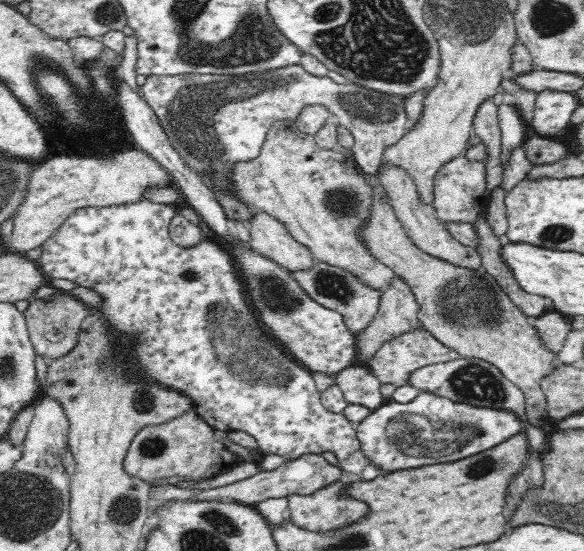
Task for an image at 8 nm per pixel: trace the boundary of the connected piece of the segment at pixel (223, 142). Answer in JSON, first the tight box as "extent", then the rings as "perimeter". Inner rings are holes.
{"extent":[141,65,409,224],"perimeter":[[[301,65],[281,67],[271,72],[258,72],[241,76],[202,75],[201,73],[183,73],[183,75],[149,75],[141,87],[141,93],[159,118],[169,141],[179,152],[189,168],[194,170],[214,193],[219,205],[225,211],[227,220],[248,224],[254,219],[256,209],[243,202],[233,192],[233,171],[241,161],[255,161],[263,149],[267,133],[275,121],[295,120],[308,105],[323,105],[329,108],[333,120],[339,120],[349,128],[353,136],[352,150],[358,167],[367,174],[376,174],[380,169],[382,151],[387,145],[393,145],[406,134],[409,128],[407,112],[404,109],[404,97],[389,95],[359,87],[354,84],[338,85],[329,77],[316,77],[305,72]]]}

